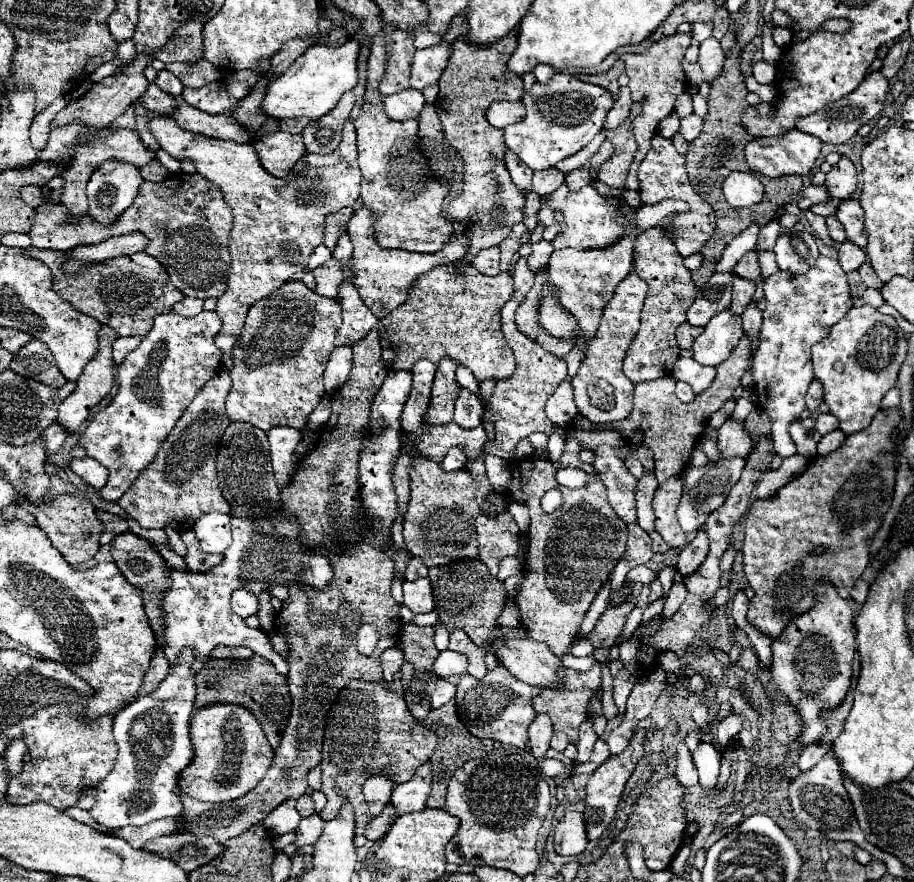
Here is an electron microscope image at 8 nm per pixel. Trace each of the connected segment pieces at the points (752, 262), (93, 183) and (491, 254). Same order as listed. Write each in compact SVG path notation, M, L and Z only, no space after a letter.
M749 250L735 266L735 272L743 278L751 278L751 280L759 280L761 278L761 268L759 268L759 254L755 250Z
M117 160L101 164L87 184L89 214L103 224L111 224L125 208L133 204L141 182L143 178L139 168L133 164L117 164Z
M493 246L489 250L481 250L477 254L477 258L473 260L473 266L477 266L481 270L481 274L487 274L487 276L497 276L501 270L499 270L499 248Z

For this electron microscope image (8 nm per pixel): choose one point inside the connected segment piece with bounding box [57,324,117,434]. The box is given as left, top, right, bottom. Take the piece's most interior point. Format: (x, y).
(94, 384)

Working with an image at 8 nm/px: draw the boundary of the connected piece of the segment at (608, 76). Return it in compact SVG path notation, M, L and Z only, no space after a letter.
M617 60L609 72L605 72L605 74L597 74L597 76L581 76L581 80L583 80L583 82L597 84L597 86L603 86L607 92L611 92L613 96L617 96L617 92L619 92L617 78L619 78L623 72L625 72L623 60Z

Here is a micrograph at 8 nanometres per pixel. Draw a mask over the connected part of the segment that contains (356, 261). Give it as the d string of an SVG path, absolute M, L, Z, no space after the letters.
M365 206L355 208L355 214L347 224L347 232L353 242L353 282L363 302L377 318L385 318L391 310L401 306L407 300L411 286L417 282L419 276L431 272L433 268L441 268L445 264L459 260L467 250L465 246L467 238L463 234L461 238L447 242L439 252L433 254L407 252L407 250L383 250L373 242L373 216Z

